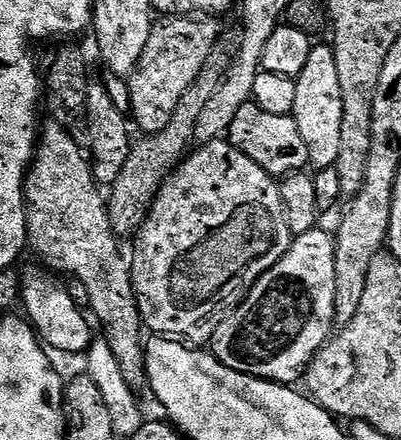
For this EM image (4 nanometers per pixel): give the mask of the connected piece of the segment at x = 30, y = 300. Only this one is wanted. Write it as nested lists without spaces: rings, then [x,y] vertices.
[[[49,270],[40,271],[31,272],[21,280],[19,302],[27,312],[26,317],[33,325],[38,339],[54,353],[57,351],[63,354],[84,355],[93,343],[90,319],[83,316],[82,307],[72,301],[68,285],[56,273]]]

